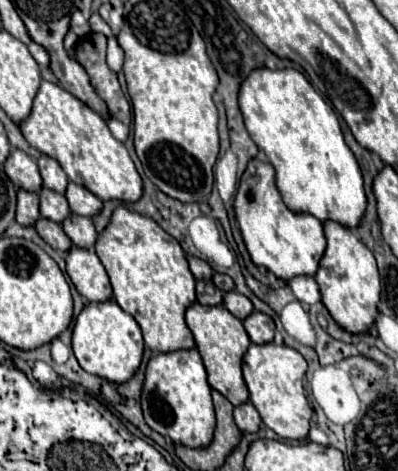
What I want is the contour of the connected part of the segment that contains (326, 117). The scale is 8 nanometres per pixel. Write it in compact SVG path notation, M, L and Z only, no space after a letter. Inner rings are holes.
M294 68L254 70L238 92L244 126L276 170L276 186L290 210L308 212L318 220L334 220L348 228L360 224L366 210L362 174L346 146L334 110Z

